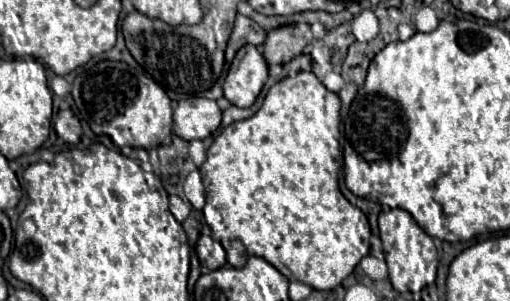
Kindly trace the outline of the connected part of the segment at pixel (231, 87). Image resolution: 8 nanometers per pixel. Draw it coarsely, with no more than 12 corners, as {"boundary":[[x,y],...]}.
{"boundary":[[245,44],[223,82],[225,98],[249,108],[267,80],[259,48]]}

